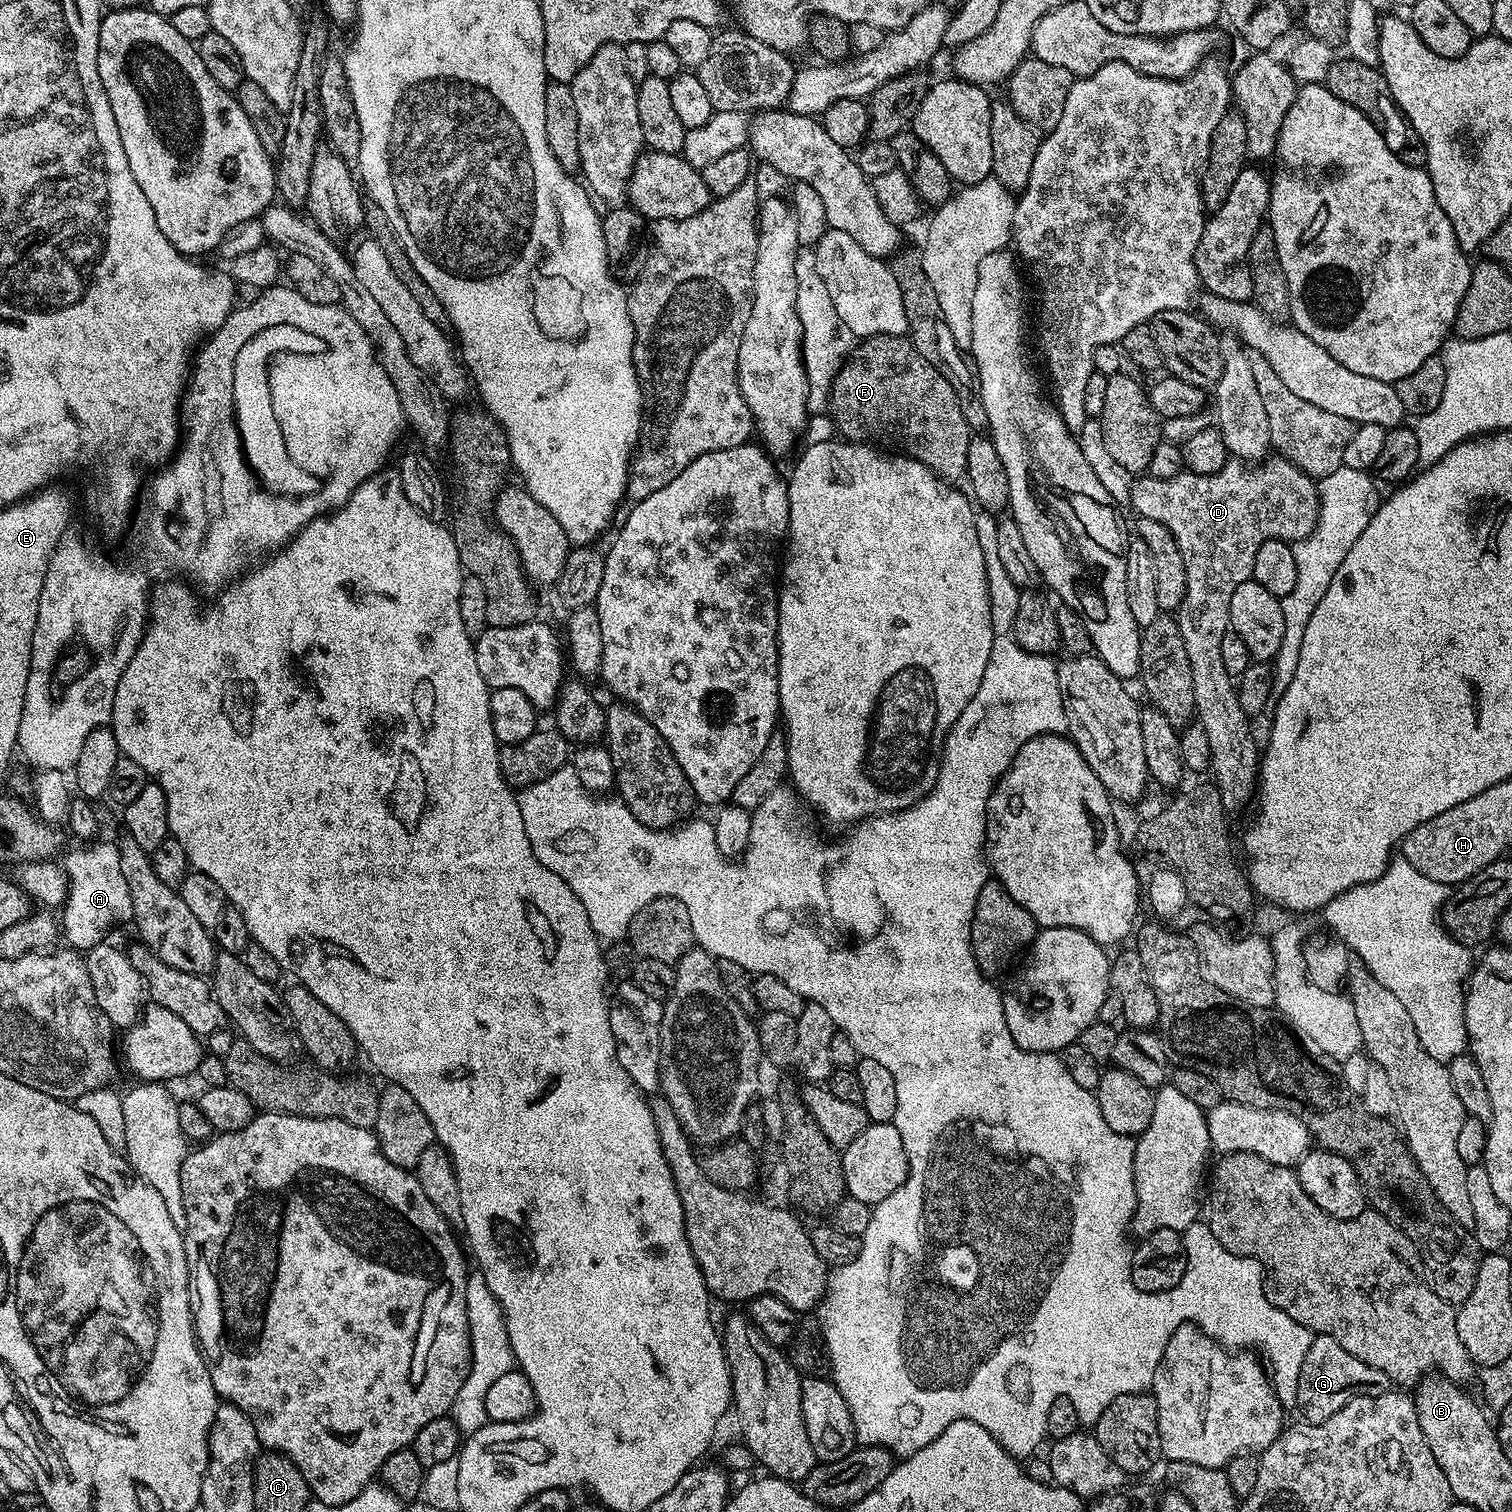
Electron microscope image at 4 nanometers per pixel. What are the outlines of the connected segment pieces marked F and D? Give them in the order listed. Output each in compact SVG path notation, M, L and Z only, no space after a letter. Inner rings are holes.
M907 335L870 336L857 343L832 380L830 415L837 433L845 441L876 446L881 443L879 440L885 440L903 455L922 462L945 482L965 479L966 450L972 441L973 429L969 428L966 418L962 418L962 410L954 390L950 390L950 382L946 382L946 378L942 378L942 374L938 374L938 370L934 370L922 354L918 354Z
M1279 454L1269 455L1256 463L1230 458L1222 470L1214 474L1194 474L1185 470L1174 478L1141 475L1131 481L1130 508L1136 511L1137 517L1145 516L1154 518L1154 522L1162 522L1162 526L1174 534L1174 542L1178 542L1178 550L1186 566L1186 590L1174 615L1182 630L1182 642L1186 642L1190 678L1194 678L1194 716L1202 730L1206 730L1206 739L1210 742L1211 779L1220 789L1225 809L1235 814L1239 808L1246 807L1248 803L1251 805L1257 795L1261 753L1258 744L1256 748L1252 741L1252 728L1248 725L1251 724L1250 718L1236 697L1234 678L1226 674L1226 666L1222 662L1222 634L1230 631L1230 594L1234 594L1242 582L1252 579L1254 554L1258 554L1258 546L1262 546L1262 542L1295 542L1306 538L1314 530L1320 513L1317 481Z

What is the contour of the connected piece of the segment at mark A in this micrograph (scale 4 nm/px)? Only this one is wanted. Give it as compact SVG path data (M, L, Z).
M112 843L103 846L102 856L72 852L62 859L62 866L68 874L68 894L60 912L60 928L70 948L87 952L94 945L103 943L116 924L129 921L133 914L130 890L123 877L120 850Z

